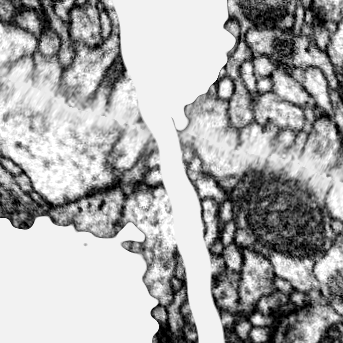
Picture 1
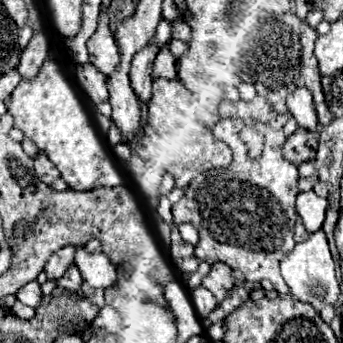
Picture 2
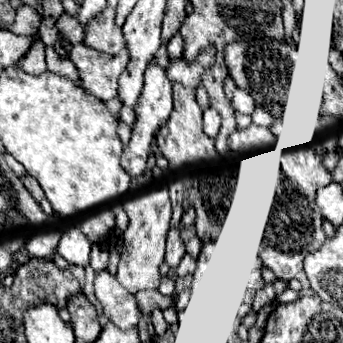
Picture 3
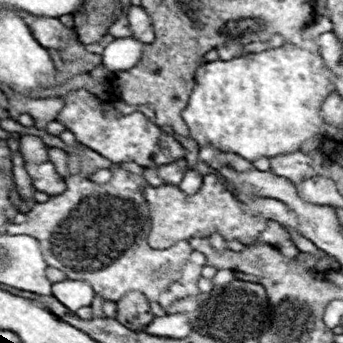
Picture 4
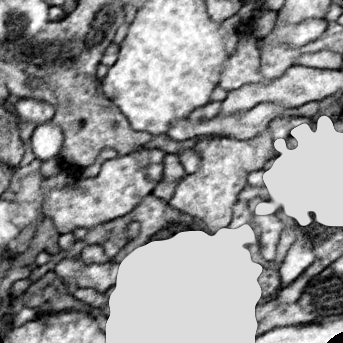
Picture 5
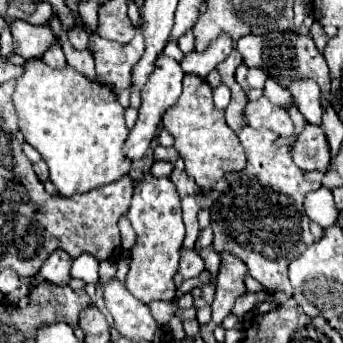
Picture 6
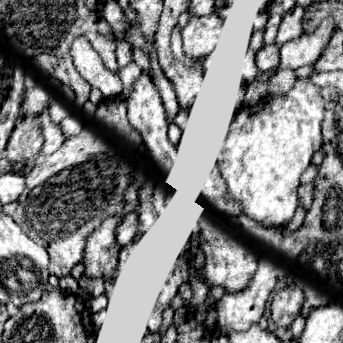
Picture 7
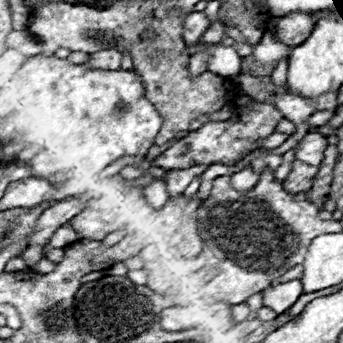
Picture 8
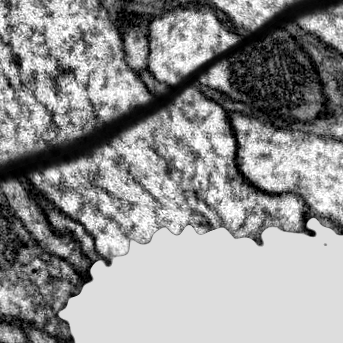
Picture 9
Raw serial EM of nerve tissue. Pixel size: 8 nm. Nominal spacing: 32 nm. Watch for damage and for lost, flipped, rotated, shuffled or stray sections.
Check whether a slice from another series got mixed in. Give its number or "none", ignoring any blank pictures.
9

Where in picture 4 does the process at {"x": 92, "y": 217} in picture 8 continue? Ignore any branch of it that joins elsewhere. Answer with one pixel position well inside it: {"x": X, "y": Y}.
{"x": 176, "y": 216}

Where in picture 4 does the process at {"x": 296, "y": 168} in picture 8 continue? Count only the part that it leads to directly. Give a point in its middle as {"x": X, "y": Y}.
{"x": 45, "y": 180}

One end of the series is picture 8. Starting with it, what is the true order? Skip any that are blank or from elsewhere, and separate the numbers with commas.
8, 2, 4, 5, 3, 6, 1, 7

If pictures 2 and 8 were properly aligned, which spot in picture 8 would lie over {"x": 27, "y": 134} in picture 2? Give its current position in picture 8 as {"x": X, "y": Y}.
{"x": 67, "y": 62}

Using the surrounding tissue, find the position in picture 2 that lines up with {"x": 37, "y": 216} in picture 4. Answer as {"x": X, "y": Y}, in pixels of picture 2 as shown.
{"x": 257, "y": 273}

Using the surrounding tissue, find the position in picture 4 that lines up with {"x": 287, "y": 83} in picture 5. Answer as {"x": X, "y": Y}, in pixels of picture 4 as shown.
{"x": 311, "y": 211}

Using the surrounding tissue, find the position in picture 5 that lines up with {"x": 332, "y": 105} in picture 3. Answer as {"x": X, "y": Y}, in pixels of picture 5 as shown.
{"x": 325, "y": 247}

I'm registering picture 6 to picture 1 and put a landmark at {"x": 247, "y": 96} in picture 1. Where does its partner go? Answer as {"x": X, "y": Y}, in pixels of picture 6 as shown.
{"x": 243, "y": 102}

